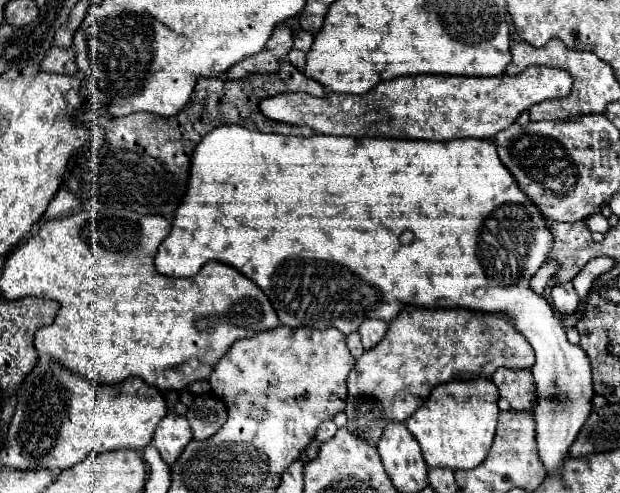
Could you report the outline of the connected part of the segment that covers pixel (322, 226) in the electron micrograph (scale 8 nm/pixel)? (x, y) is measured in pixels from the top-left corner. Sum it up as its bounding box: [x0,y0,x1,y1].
[155,126,595,474]

